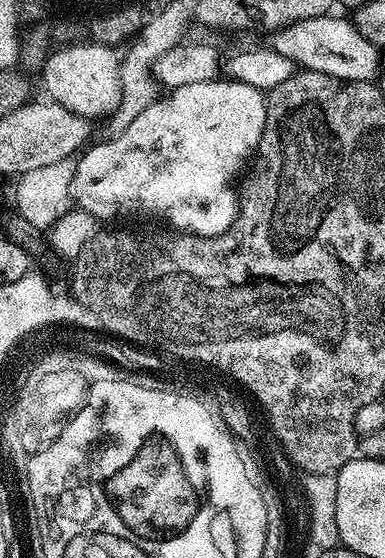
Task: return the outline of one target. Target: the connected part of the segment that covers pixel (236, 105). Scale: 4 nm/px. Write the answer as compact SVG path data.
M215 79L206 83L190 83L186 87L171 90L167 95L157 96L152 105L146 107L146 111L142 111L142 115L133 118L133 123L130 126L123 126L120 129L121 133L117 137L112 137L109 141L100 141L96 146L93 144L79 154L78 160L75 162L73 181L70 183L71 204L75 208L94 215L97 222L100 223L112 221L115 217L161 217L162 220L169 221L173 225L169 225L173 230L192 233L195 237L217 237L222 235L234 223L238 208L238 193L234 185L232 189L232 180L236 176L238 176L237 178L241 176L242 170L253 160L254 154L260 148L262 131L266 123L267 106L268 102L261 90L246 87L246 83L238 83L227 79Z

